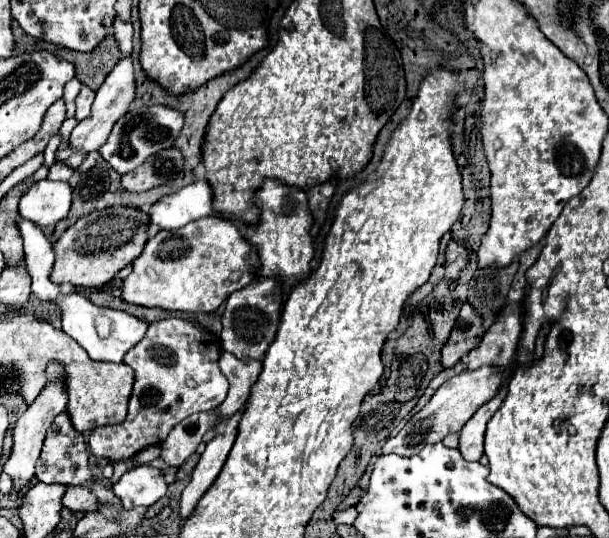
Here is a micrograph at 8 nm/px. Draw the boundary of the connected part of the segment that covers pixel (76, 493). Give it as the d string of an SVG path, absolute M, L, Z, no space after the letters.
M69 487L63 497L63 505L75 513L93 513L97 509L95 495L91 495L87 487Z

